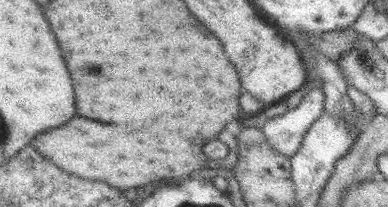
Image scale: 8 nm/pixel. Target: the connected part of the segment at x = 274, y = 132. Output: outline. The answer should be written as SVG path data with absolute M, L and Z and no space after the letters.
M314 88L302 99L294 99L290 110L276 115L261 126L267 141L289 159L295 155L310 125L324 112L324 93Z

